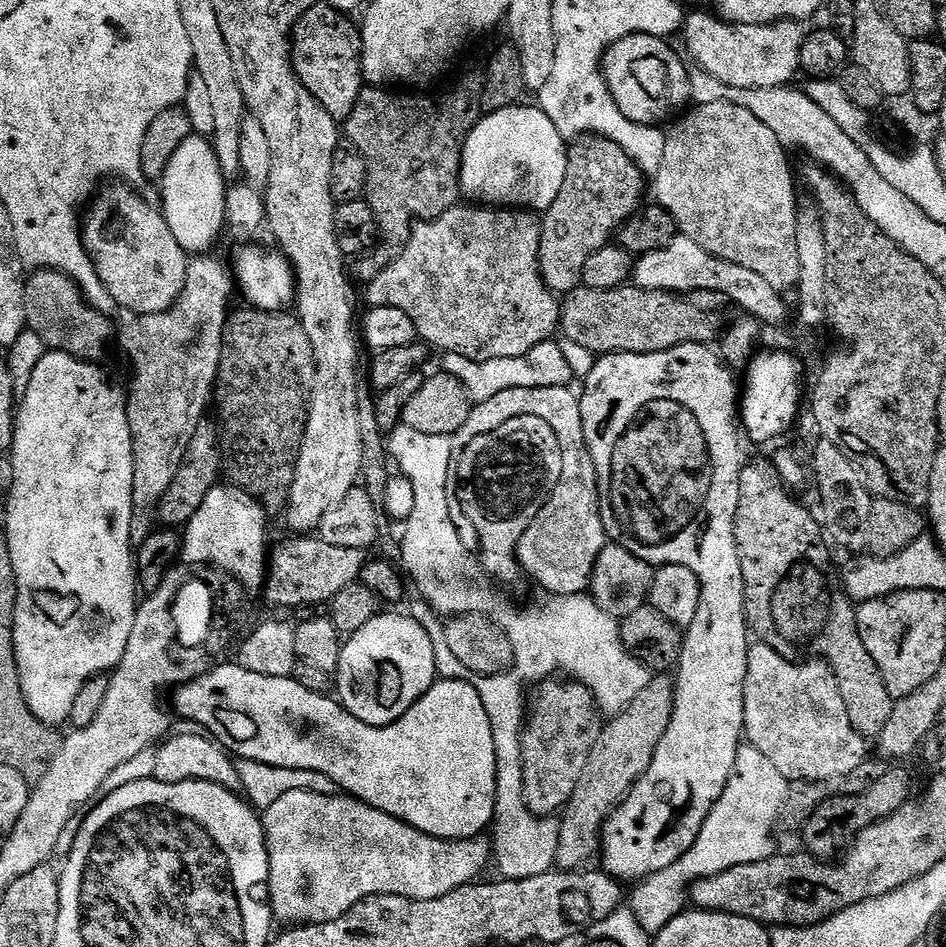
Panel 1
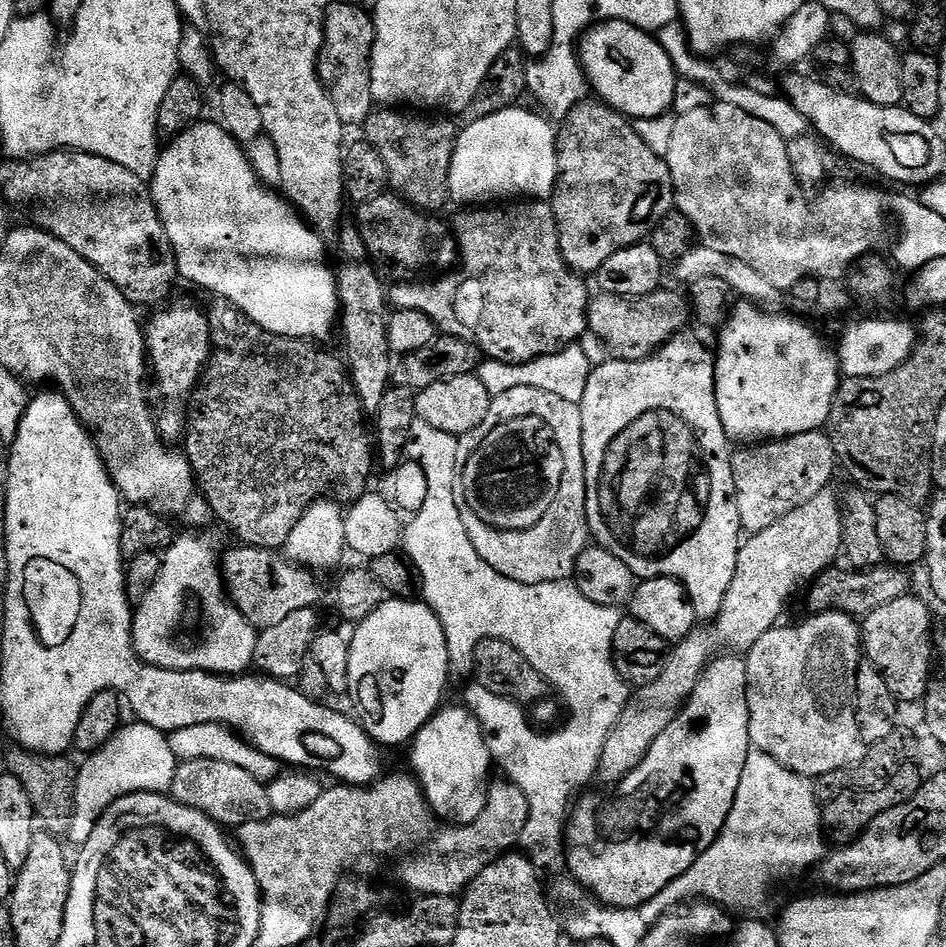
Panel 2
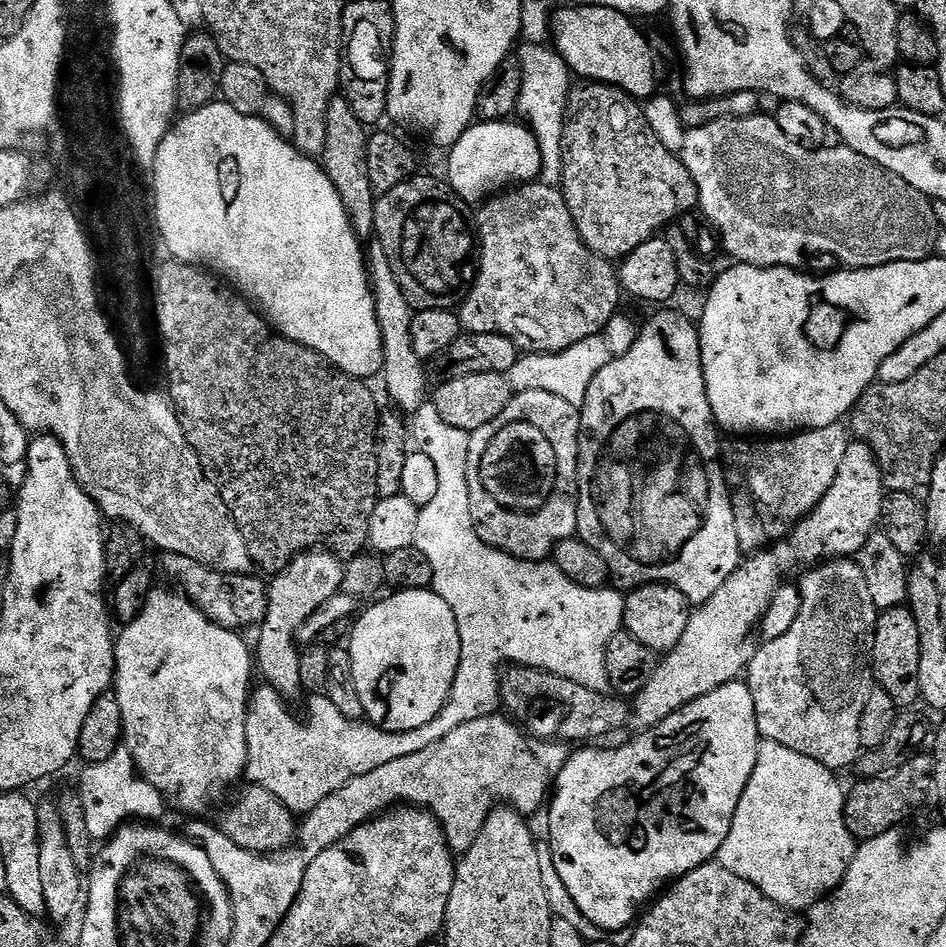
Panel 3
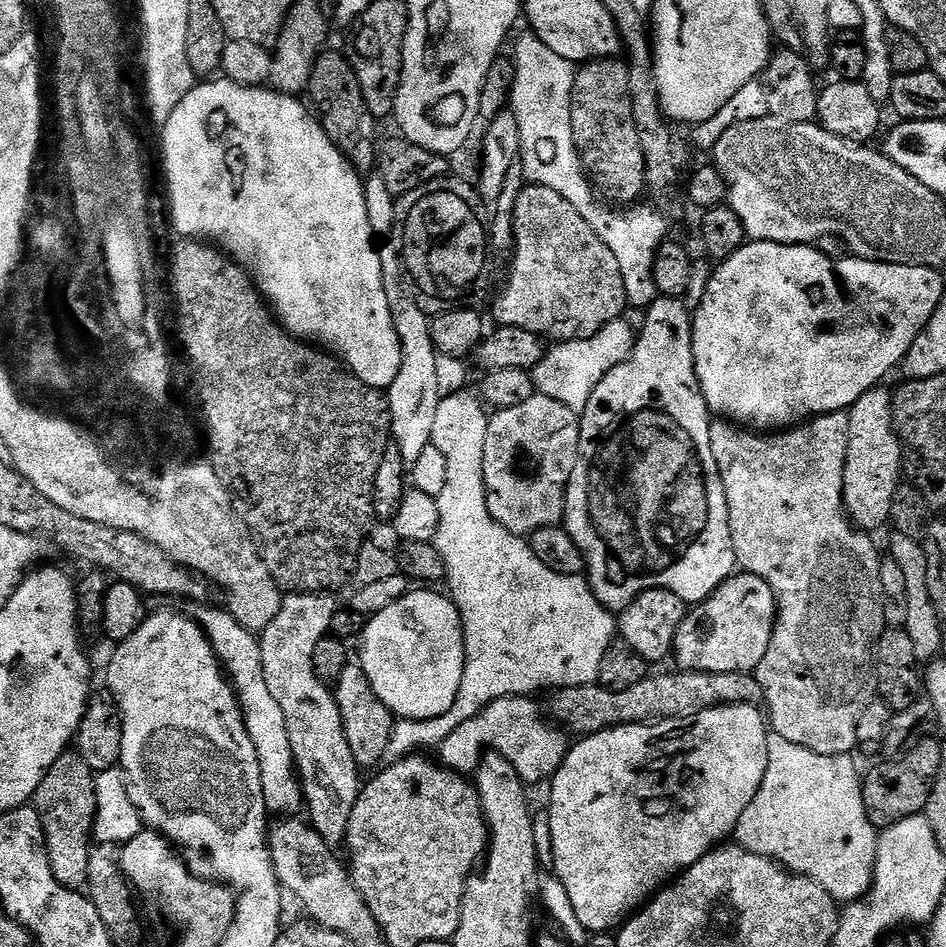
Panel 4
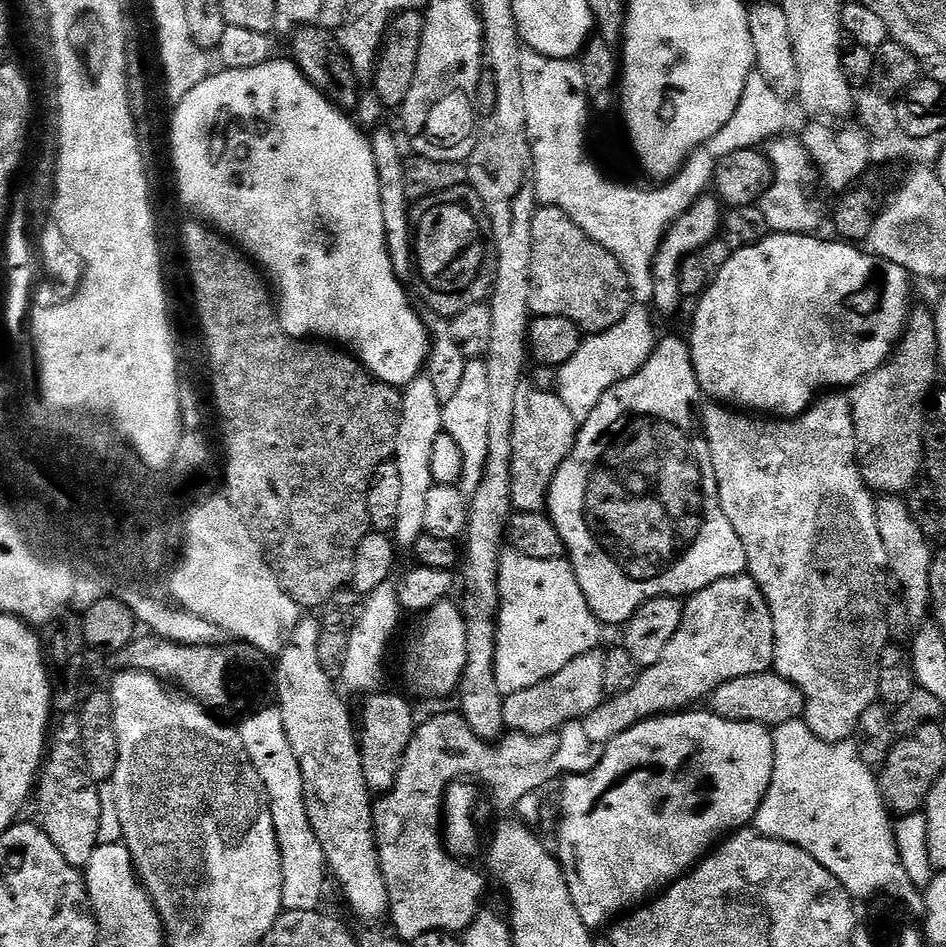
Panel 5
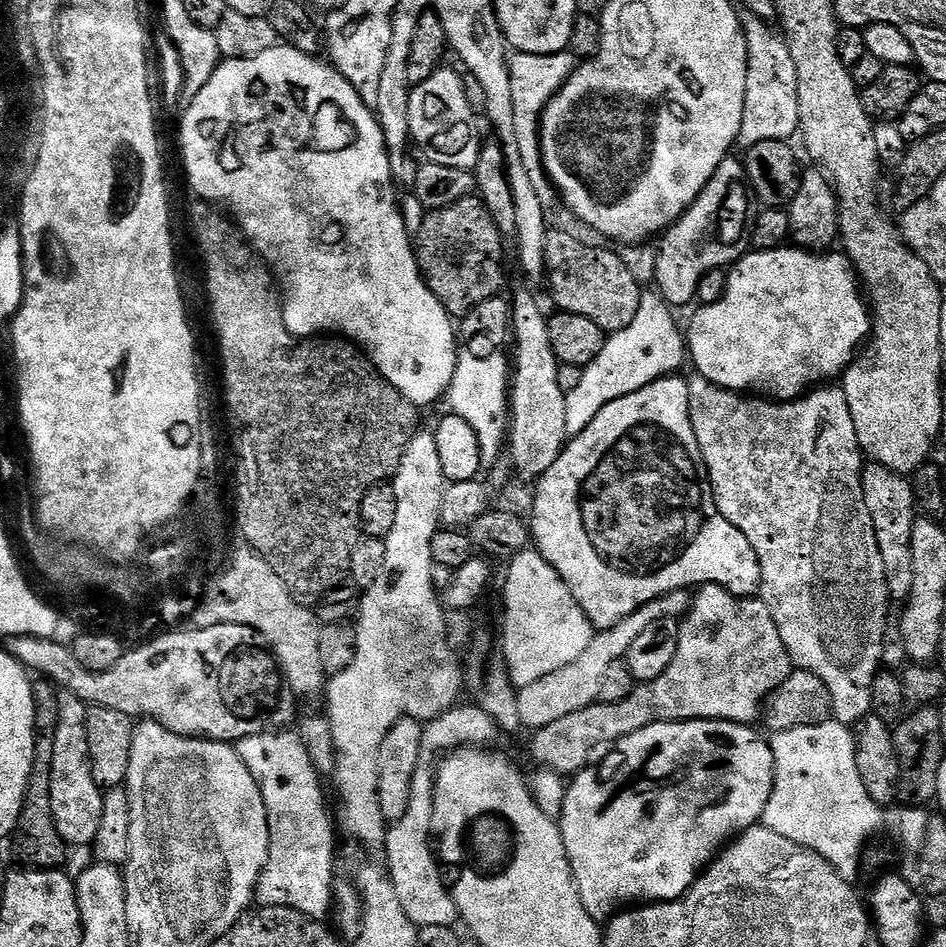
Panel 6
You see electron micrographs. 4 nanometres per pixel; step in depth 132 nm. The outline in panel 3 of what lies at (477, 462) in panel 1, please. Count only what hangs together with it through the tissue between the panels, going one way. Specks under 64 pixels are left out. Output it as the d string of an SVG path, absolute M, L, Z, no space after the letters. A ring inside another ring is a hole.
M507 424L490 442L480 463L482 482L503 508L511 512L537 512L550 498L556 485L556 455L554 446L538 430L529 424Z

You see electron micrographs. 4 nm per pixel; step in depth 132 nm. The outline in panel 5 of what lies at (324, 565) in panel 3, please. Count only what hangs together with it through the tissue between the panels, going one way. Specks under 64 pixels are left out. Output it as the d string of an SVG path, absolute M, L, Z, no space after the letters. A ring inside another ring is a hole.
M302 618L298 622L298 626L292 631L292 637L288 639L288 645L274 664L274 696L277 701L280 699L278 707L282 714L282 726L286 730L286 738L290 738L290 750L294 750L294 758L298 758L298 766L302 770L306 814L322 846L324 860L328 863L331 875L336 875L353 914L372 926L375 925L372 924L375 920L380 920L383 916L385 919L389 915L390 906L390 894L386 890L386 878L382 878L380 855L376 849L376 823L372 817L374 796L369 792L366 778L362 774L360 742L354 716L348 713L348 708L340 697L341 689L328 677L326 670L322 670L322 662L318 662L318 638L321 631L319 619L316 621Z

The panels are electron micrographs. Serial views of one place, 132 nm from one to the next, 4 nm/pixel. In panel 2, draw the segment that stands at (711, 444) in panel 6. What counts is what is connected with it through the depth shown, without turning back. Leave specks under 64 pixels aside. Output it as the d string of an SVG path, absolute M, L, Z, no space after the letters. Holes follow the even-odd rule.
M827 431L807 432L787 436L784 440L760 442L733 451L732 473L736 500L743 512L745 525L756 524L757 529L778 522L791 508L802 506L833 482L838 457ZM817 612L807 617L809 620L801 622L797 628L784 628L777 626L771 628L748 653L748 713L750 714L750 738L751 747L758 752L765 752L774 757L782 766L789 768L800 776L815 778L822 774L830 774L830 770L849 768L851 764L857 764L863 758L866 745L862 734L858 730L858 718L856 717L856 687L858 686L858 670L862 663L862 628L857 617L848 616L845 612Z

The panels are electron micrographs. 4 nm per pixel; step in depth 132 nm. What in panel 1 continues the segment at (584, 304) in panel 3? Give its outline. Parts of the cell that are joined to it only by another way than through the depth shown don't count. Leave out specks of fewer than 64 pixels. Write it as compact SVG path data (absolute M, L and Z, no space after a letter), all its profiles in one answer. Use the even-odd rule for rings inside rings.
M457 206L436 220L426 220L417 223L412 230L408 245L395 253L393 260L388 263L386 270L378 274L372 283L367 285L369 305L372 308L393 308L402 310L414 322L416 335L429 349L441 348L441 353L470 358L478 362L490 362L494 358L518 358L522 354L530 354L534 346L547 344L557 335L560 326L561 301L557 293L551 292L540 273L540 243L542 242L542 220L532 210L501 210L496 206Z

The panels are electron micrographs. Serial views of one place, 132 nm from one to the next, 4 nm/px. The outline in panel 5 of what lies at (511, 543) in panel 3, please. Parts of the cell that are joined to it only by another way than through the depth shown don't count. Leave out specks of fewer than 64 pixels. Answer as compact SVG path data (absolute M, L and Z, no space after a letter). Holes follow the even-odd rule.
M533 386L521 387L514 406L512 435L512 506L517 512L544 512L548 488L558 474L558 466L566 462L576 445L578 425L574 414L566 410L566 402L555 391L543 392Z

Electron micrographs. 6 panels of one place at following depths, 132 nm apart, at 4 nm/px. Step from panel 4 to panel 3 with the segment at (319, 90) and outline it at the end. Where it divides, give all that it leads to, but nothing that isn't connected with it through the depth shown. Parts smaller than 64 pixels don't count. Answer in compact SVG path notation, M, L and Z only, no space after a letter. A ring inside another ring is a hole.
M343 96L332 99L326 112L326 146L320 155L321 165L333 182L351 218L352 229L361 241L369 241L375 233L374 210L376 193L370 186L369 170L366 163L369 133L350 104Z

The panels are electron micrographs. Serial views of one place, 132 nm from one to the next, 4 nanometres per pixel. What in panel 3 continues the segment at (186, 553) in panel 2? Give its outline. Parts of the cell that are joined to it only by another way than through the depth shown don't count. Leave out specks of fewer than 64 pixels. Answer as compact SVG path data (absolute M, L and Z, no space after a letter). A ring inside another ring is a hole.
M160 586L153 587L150 598L146 598L146 606L142 606L142 614L138 614L138 618L134 618L134 622L123 625L122 631L124 631L124 633L122 633L121 636L119 633L119 635L115 637L116 675L114 677L114 695L116 701L118 702L118 706L122 706L122 722L124 723L124 739L122 741L123 747L127 748L128 753L130 753L134 758L136 769L140 772L141 776L143 776L144 780L146 782L150 782L150 786L154 786L155 788L157 788L157 790L159 790L159 792L164 795L165 801L167 801L167 803L171 805L171 807L173 804L173 806L176 807L178 811L192 812L188 814L204 814L204 811L206 811L207 808L210 807L211 804L214 803L215 800L218 799L219 796L222 795L223 792L231 786L231 784L238 783L240 779L243 781L248 771L248 747L246 746L245 722L246 718L248 717L248 701L250 699L250 689L253 687L252 672L254 676L254 652L250 647L249 641L247 644L247 642L244 641L242 637L240 637L243 635L241 635L239 631L218 626L213 620L210 619L209 616L204 614L202 610L198 610L196 608L196 605L193 604L192 601L189 600L183 592L179 590L173 590L171 587L168 588L160 588Z

